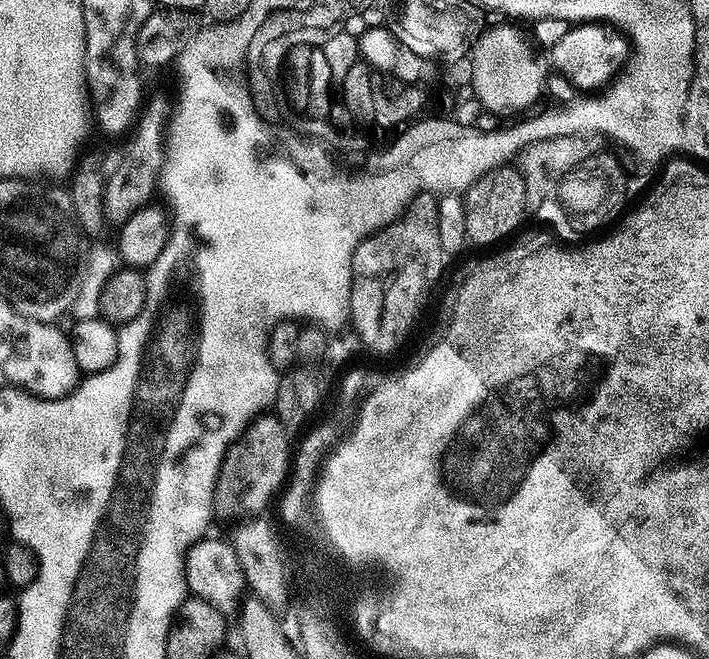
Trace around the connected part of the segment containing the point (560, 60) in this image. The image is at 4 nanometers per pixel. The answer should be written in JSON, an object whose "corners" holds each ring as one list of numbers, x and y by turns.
{"corners":[[585,22,569,27,569,32,564,32,556,40,556,45,550,53,550,64,556,68,584,94,592,94,603,89,628,63,630,55,630,41,611,26,600,22]]}

